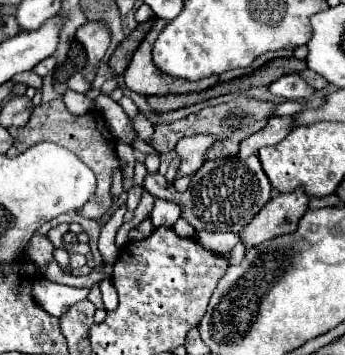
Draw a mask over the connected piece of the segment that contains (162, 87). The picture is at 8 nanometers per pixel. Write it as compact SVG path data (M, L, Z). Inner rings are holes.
M157 19L139 49L135 51L129 67L125 69L125 85L141 95L163 95L163 93L191 93L191 91L203 91L209 85L215 85L219 81L217 75L199 79L199 81L185 81L177 77L169 77L163 71L159 71L151 59L153 43L157 41L159 33L165 29L167 21Z

